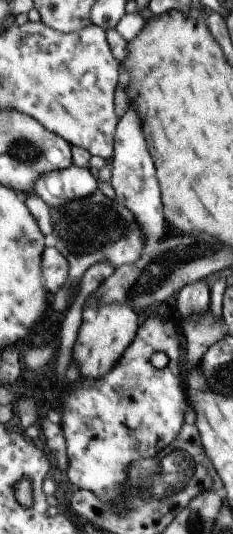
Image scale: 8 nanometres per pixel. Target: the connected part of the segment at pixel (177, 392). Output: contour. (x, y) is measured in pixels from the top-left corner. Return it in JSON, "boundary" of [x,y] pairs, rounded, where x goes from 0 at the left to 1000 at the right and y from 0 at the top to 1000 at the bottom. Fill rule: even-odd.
{"boundary":[[[635,596],[601,610],[588,633],[541,655],[536,665],[459,704],[412,713],[343,706],[339,719],[322,719],[343,721],[343,728],[296,730],[292,719],[258,736],[258,770],[270,773],[262,798],[288,822],[296,848],[288,890],[330,916],[399,919],[455,940],[498,940],[519,934],[536,918],[554,878],[571,867],[670,856],[768,820],[777,803],[794,798],[790,777],[815,760],[790,717],[798,657],[790,627],[747,607]],[[678,657],[695,657],[721,669],[717,684],[691,691],[670,691],[644,676],[652,665]]]}

